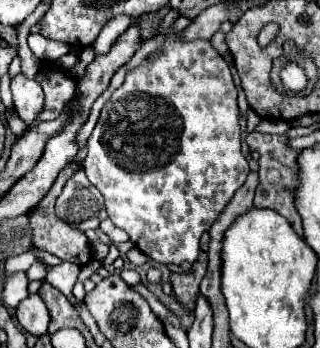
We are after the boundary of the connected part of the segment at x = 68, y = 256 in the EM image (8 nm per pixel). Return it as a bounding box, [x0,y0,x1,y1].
[28,174,90,266]

